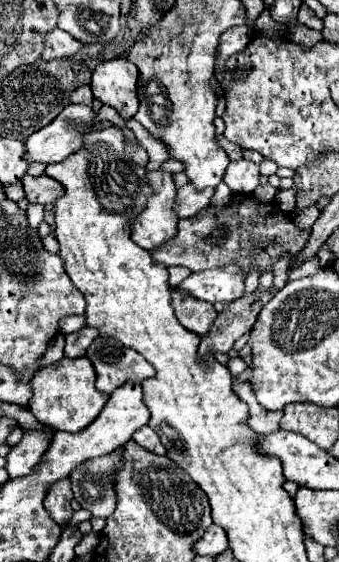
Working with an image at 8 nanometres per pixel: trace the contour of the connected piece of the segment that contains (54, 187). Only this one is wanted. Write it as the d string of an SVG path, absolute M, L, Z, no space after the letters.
M24 175L22 185L24 185L24 197L28 199L28 203L48 205L62 195L62 185L48 175L38 175L38 177Z

